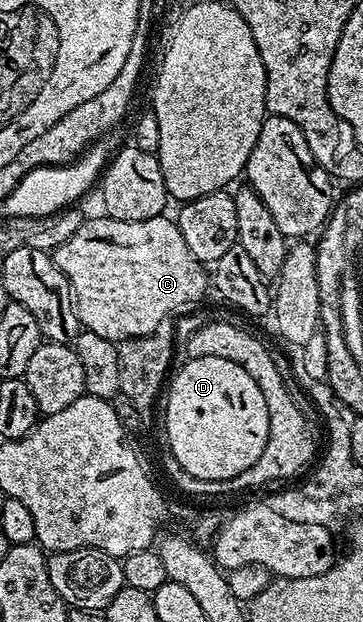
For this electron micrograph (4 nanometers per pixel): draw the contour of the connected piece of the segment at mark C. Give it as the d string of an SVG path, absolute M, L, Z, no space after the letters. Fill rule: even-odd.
M108 215L100 216L90 216L83 227L67 239L67 243L51 254L59 271L67 275L77 301L77 314L85 329L118 343L128 341L130 337L145 337L156 331L161 321L181 311L176 309L204 295L205 285L207 289L206 266L187 251L187 243L183 243L183 235L179 235L179 227L172 216L162 215L142 221L120 221Z

